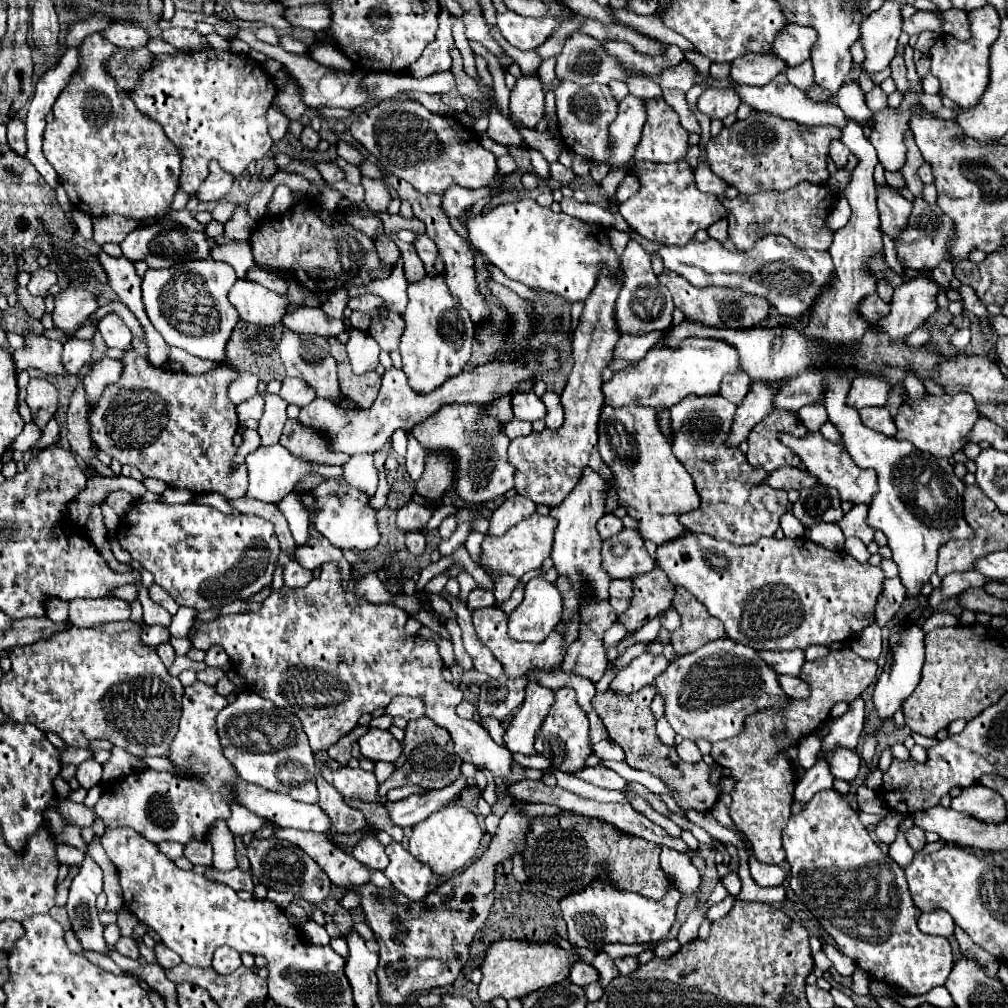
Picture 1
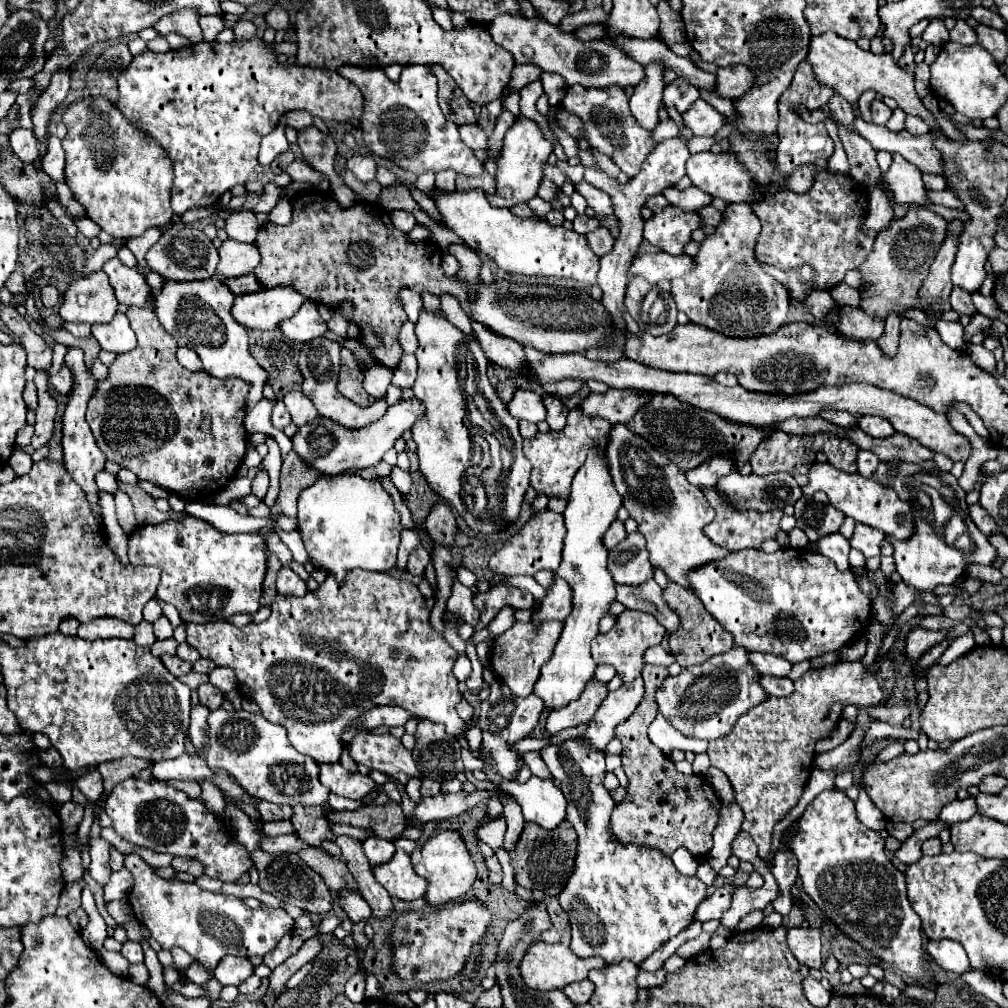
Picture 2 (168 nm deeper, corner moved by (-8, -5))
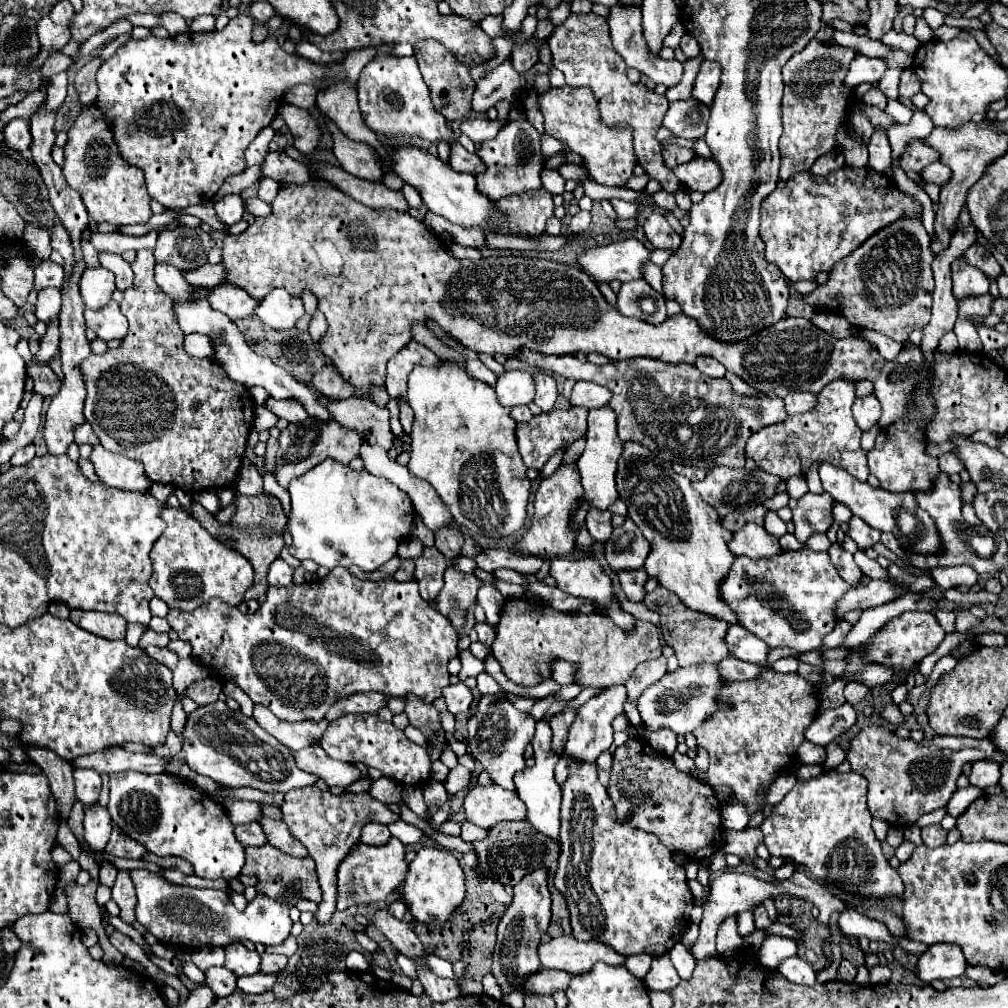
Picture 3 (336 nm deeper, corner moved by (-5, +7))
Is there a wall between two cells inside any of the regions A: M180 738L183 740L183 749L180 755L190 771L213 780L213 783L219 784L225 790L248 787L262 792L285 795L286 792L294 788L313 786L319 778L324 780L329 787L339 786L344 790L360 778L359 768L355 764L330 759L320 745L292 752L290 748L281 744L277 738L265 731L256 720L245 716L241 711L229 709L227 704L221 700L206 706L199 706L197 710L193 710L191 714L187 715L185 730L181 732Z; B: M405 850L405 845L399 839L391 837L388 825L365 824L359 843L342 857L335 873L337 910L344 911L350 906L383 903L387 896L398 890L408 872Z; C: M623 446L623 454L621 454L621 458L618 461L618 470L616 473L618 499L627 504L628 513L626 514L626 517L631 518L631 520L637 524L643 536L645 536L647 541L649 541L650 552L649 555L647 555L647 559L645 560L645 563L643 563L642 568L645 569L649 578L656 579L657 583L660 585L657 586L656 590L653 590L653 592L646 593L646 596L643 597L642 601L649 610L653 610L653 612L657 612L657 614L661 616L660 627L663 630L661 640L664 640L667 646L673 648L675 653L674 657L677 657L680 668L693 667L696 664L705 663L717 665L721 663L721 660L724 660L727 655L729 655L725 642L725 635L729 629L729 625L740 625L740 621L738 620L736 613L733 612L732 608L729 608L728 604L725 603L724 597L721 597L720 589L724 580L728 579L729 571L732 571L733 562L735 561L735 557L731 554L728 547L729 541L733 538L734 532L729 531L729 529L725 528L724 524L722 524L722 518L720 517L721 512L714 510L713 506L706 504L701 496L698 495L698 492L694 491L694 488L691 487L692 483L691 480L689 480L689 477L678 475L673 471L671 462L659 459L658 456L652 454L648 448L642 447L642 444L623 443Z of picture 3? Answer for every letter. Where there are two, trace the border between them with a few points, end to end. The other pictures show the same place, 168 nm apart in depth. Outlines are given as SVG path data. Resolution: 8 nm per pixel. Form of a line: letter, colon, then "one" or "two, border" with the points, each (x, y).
A: two, border (292, 752), (293, 763), (298, 768), (308, 771), (318, 778)
B: two, border (391, 837), (380, 845), (369, 845), (359, 842)
C: two, border (660, 586), (669, 589), (687, 607), (724, 620), (729, 624)

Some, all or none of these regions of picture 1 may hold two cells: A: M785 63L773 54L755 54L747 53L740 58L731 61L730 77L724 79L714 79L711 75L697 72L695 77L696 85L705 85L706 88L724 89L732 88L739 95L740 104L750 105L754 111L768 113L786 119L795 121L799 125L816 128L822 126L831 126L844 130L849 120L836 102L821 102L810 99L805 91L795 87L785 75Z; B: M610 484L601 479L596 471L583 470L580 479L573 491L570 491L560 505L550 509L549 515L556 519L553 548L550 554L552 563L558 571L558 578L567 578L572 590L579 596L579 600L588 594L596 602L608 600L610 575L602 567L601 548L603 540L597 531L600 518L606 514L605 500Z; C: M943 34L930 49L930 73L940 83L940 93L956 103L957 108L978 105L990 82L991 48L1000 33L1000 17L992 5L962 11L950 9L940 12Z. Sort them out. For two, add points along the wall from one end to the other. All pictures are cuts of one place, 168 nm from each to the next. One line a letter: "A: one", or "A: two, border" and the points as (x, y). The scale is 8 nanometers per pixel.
A: two, border (783, 71), (779, 72), (765, 84), (760, 85), (742, 84), (735, 82), (729, 77)
B: one
C: two, border (967, 12), (970, 29), (970, 35), (967, 39), (960, 40), (951, 34), (943, 34)

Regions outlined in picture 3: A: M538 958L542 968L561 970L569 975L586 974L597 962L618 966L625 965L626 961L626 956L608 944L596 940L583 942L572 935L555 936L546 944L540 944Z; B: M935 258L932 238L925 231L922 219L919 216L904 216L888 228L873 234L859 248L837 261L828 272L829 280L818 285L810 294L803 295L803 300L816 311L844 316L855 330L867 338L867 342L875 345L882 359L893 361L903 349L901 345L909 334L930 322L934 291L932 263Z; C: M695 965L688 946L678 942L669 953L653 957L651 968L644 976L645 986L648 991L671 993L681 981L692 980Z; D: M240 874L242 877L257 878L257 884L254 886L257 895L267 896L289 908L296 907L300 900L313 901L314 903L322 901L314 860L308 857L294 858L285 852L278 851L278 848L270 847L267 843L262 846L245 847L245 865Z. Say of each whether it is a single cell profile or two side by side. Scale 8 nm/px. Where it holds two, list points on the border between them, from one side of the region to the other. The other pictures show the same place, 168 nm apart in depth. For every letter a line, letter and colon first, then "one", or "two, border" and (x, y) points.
A: one
B: two, border (859, 330), (878, 331), (901, 344)
C: two, border (668, 953), (672, 966), (682, 980)
D: one

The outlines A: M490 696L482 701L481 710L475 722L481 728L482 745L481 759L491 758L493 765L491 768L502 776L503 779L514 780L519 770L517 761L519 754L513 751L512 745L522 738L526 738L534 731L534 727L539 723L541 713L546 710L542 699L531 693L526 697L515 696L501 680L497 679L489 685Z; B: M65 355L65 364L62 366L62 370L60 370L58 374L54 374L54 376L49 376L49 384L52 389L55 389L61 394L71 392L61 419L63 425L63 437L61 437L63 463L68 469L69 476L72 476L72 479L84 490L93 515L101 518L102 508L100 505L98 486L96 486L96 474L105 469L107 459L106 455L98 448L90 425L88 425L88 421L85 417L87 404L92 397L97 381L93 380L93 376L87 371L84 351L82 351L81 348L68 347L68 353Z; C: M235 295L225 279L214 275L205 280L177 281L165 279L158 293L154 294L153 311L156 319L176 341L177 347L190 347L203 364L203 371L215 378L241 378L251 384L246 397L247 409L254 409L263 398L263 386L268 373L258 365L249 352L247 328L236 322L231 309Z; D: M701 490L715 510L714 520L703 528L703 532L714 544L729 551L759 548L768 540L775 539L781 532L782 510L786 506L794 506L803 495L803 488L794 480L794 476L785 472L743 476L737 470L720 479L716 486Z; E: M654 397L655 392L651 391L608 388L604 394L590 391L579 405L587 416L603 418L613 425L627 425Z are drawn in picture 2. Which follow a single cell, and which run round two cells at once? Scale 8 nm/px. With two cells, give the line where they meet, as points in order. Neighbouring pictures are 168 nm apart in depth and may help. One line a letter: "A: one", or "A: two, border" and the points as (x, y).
A: one
B: two, border (66, 362), (74, 374), (74, 383), (71, 391)
C: one
D: two, border (716, 486), (723, 497), (738, 508), (755, 508), (758, 511), (781, 510)
E: one

